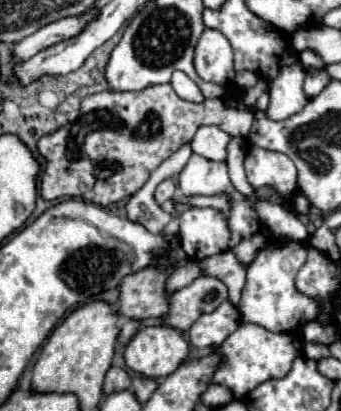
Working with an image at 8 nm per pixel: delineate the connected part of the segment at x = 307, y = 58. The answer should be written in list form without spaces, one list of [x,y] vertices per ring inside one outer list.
[[[311,49],[301,51],[301,53],[299,53],[299,59],[301,59],[301,63],[305,65],[305,69],[323,69],[323,67],[325,67],[323,59],[319,59],[319,55],[315,55]]]

